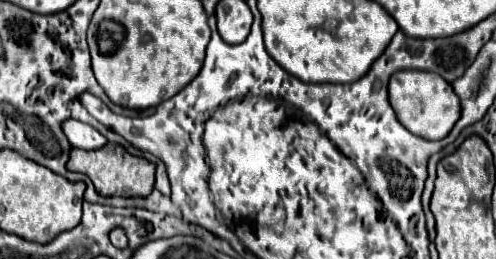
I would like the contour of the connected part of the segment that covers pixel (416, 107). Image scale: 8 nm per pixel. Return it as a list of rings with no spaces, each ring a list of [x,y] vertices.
[[[401,70],[389,80],[389,102],[399,118],[399,122],[415,136],[427,140],[445,138],[461,116],[461,104],[451,84],[447,84],[439,74],[423,70]]]

